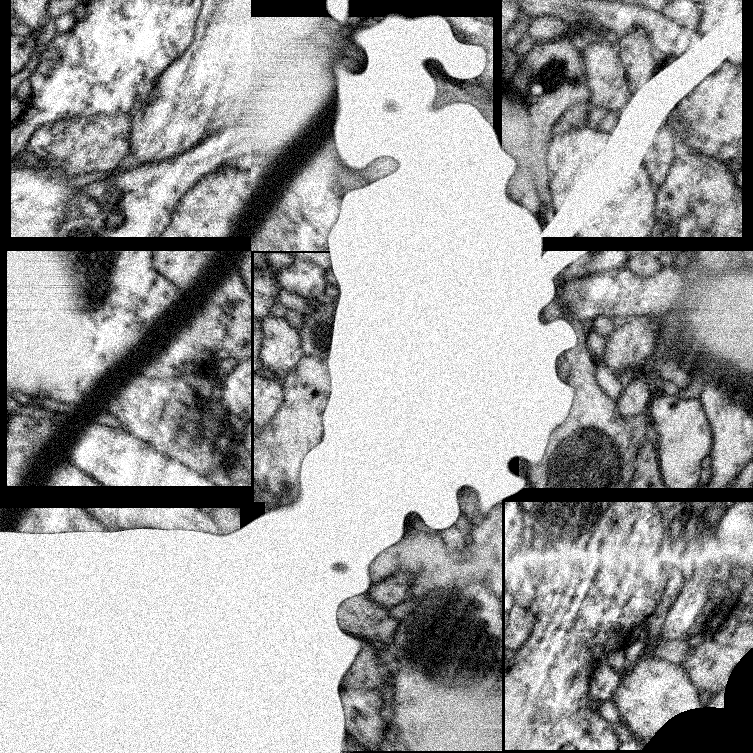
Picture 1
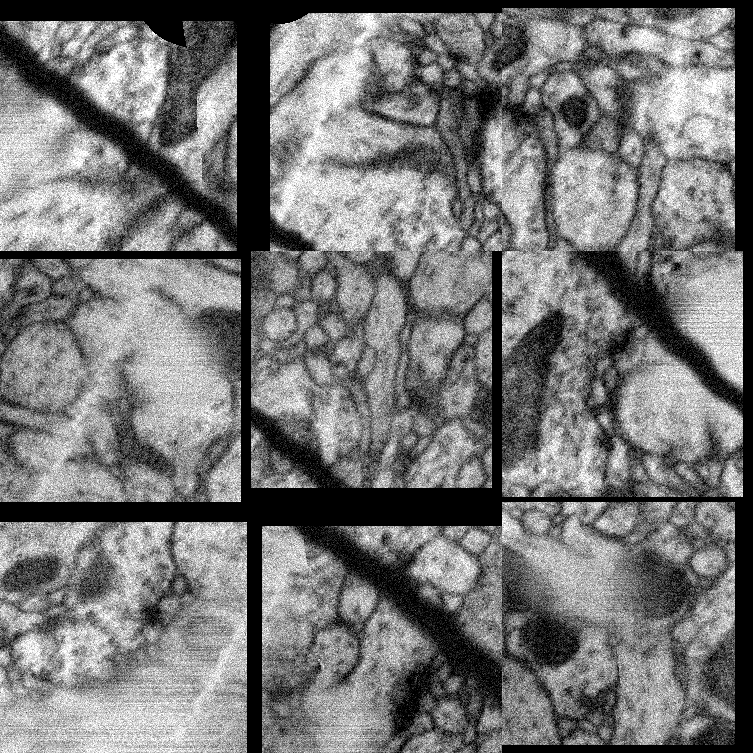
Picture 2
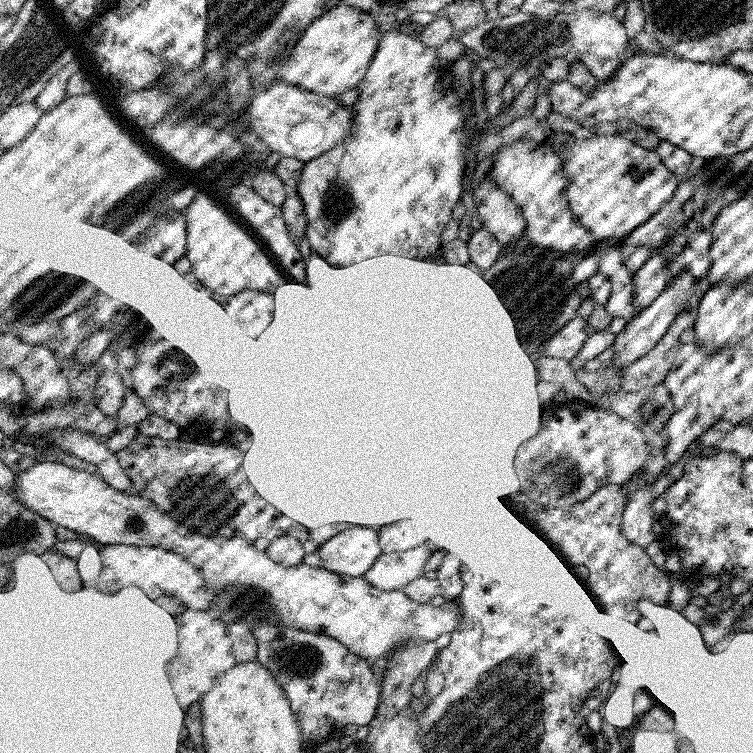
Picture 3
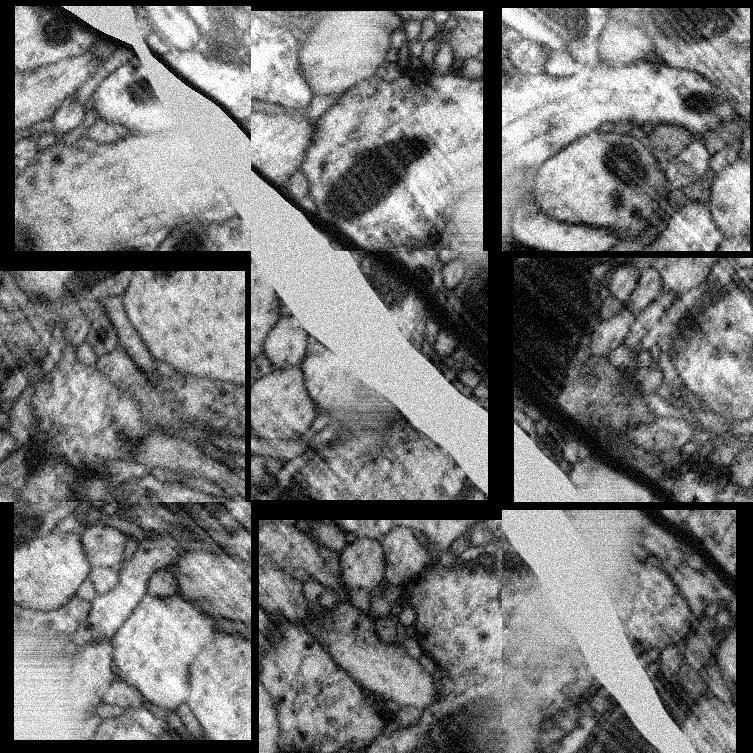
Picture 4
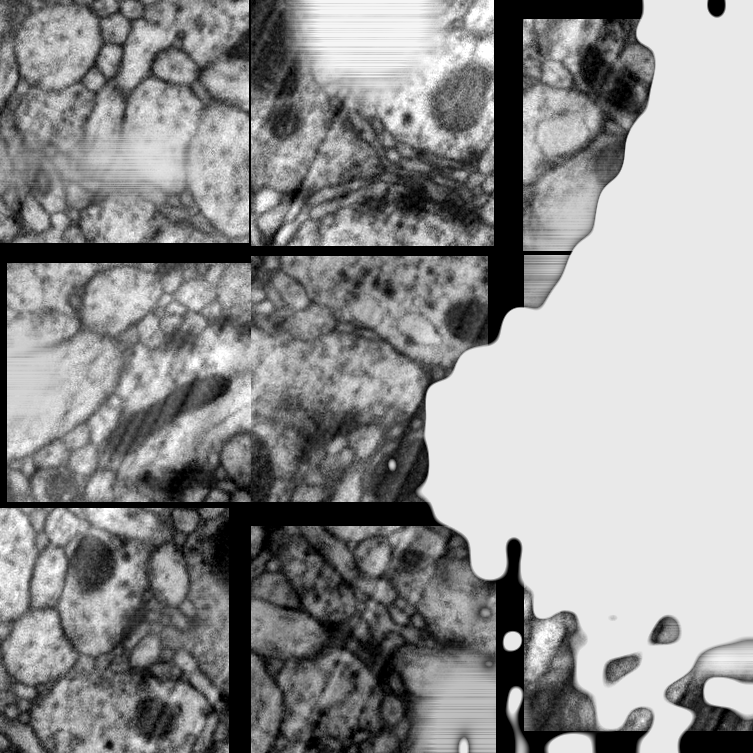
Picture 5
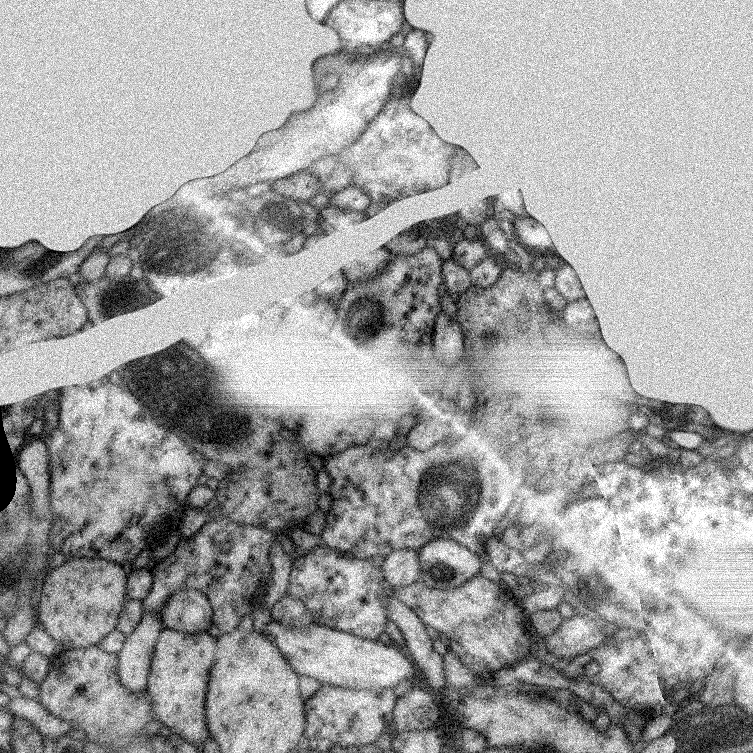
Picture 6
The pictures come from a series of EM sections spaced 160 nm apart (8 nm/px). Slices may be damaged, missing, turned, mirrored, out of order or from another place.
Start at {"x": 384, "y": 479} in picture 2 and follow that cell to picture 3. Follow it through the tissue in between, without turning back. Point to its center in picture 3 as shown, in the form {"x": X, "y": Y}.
{"x": 734, "y": 385}

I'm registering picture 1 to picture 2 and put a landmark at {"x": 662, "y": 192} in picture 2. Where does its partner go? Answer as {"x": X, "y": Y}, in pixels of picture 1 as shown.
{"x": 673, "y": 189}

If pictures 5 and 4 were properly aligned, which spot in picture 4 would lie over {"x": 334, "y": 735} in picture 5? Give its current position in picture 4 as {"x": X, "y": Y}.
{"x": 324, "y": 744}

